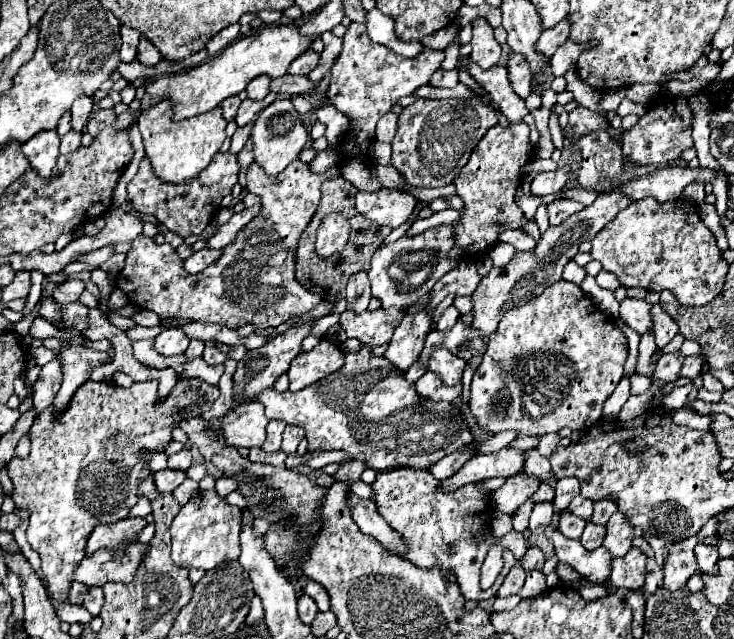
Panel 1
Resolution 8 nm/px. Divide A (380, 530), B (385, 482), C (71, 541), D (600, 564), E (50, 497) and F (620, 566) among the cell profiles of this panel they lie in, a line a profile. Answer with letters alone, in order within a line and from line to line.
A
B
C E
D
F

